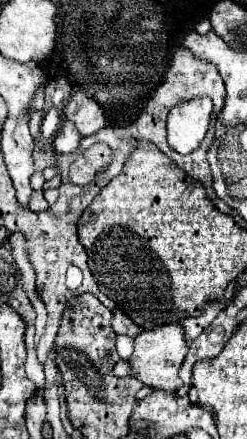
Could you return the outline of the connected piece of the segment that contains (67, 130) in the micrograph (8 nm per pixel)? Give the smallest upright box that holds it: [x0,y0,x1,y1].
[53,123,79,153]

